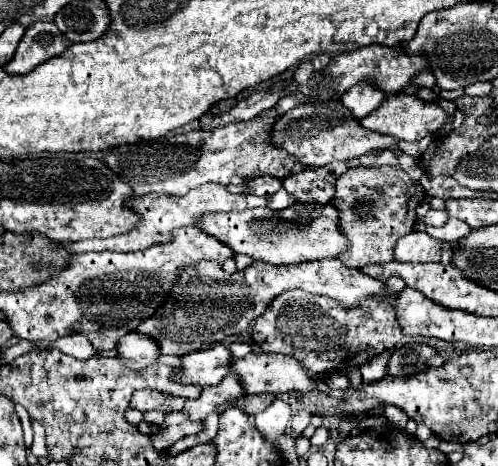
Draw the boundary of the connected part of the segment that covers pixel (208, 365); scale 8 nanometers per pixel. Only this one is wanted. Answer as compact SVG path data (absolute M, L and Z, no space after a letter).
M215 345L205 351L191 351L181 357L181 369L171 373L171 377L181 385L217 385L227 375L227 365L233 355L225 345Z

